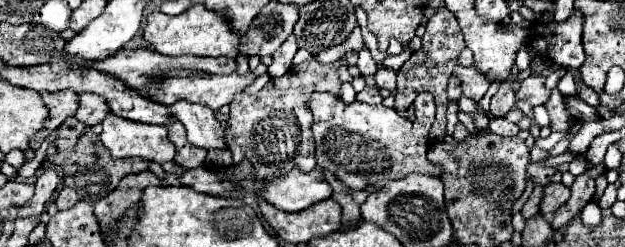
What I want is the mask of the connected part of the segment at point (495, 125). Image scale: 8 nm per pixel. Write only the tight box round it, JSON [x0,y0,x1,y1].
[487,118,519,136]

